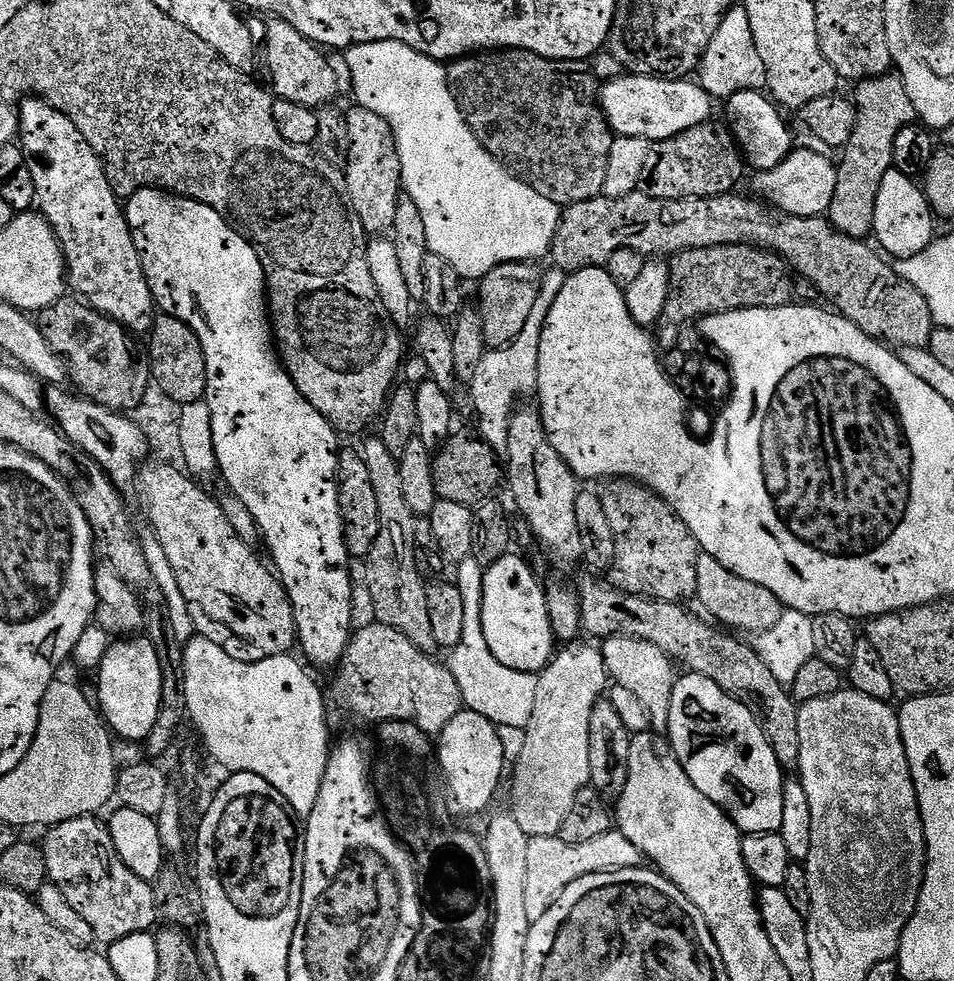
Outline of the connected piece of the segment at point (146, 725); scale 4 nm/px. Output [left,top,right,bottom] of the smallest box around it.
[98,635,162,741]

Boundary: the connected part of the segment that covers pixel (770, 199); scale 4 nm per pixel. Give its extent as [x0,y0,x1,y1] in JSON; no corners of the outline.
[755,147,838,216]

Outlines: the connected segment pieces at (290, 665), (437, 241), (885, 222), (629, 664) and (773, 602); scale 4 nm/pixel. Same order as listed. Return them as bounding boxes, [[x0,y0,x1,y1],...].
[[138,526,330,818],[328,40,561,282],[872,170,934,261],[602,636,678,734],[696,554,786,634]]

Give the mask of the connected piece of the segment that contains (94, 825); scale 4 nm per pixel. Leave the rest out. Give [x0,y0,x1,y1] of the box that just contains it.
[42,816,158,946]

